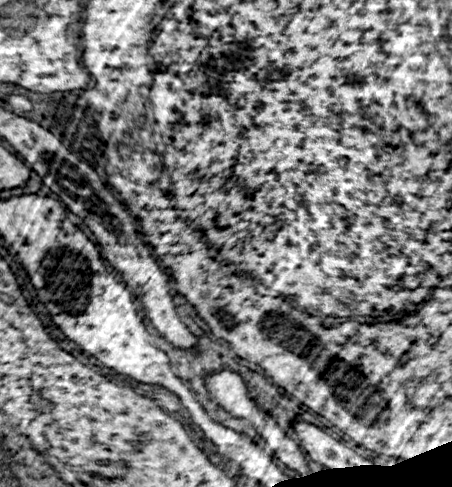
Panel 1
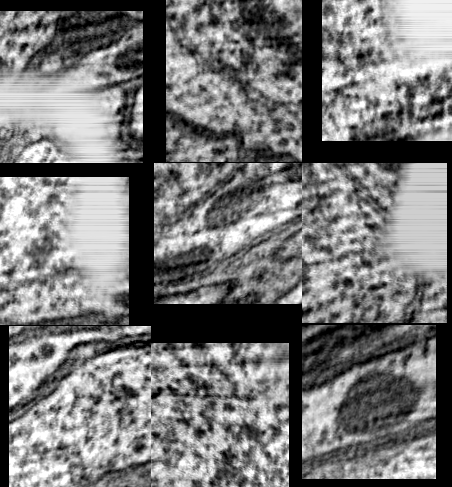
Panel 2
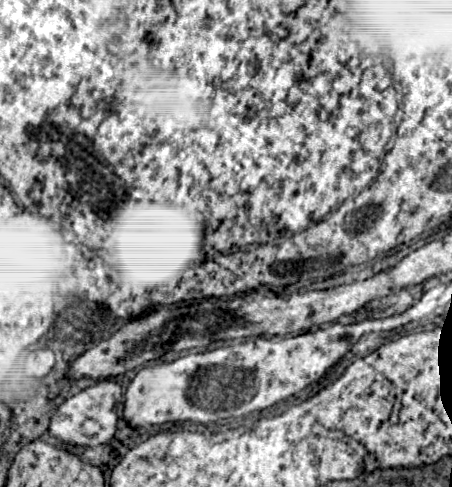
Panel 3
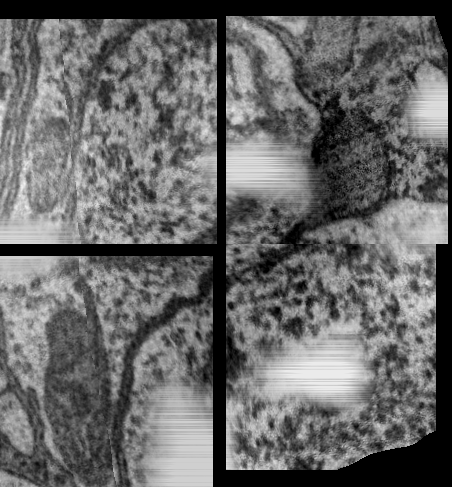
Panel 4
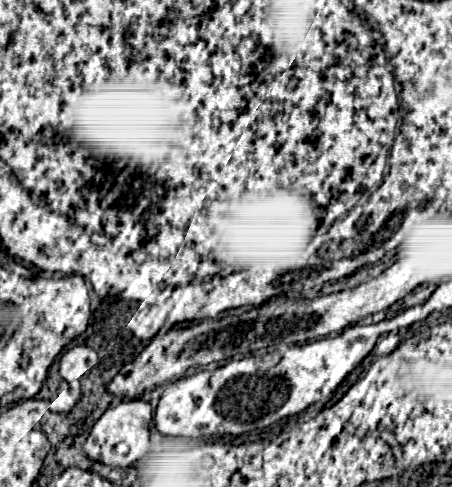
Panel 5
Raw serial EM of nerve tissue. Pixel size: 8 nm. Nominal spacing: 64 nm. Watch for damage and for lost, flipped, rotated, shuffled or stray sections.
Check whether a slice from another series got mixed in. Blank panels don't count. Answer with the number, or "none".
4

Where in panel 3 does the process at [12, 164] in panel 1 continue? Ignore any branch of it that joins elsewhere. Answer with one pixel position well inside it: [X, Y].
[98, 402]

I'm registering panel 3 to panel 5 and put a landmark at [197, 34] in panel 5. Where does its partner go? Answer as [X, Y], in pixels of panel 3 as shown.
[186, 46]

